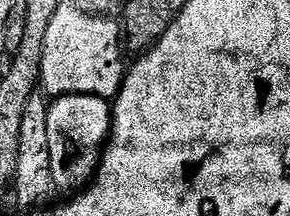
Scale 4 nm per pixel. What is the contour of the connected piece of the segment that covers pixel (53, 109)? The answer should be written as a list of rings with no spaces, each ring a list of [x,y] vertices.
[[[63,95],[49,101],[47,151],[51,151],[53,183],[60,192],[62,189],[65,195],[76,194],[93,180],[112,125],[113,111],[106,98],[95,95]]]

